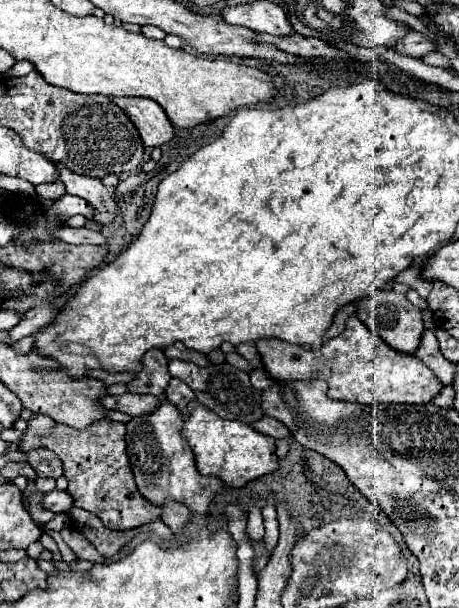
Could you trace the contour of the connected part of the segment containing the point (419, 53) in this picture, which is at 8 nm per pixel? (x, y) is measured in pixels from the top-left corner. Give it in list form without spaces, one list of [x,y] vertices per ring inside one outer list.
[[[409,31],[409,33],[399,41],[399,45],[397,45],[395,49],[397,49],[397,53],[401,53],[401,55],[423,57],[423,55],[427,55],[427,53],[437,51],[439,47],[437,47],[437,43],[435,43],[433,39],[421,35],[421,33],[417,33],[417,31]]]

